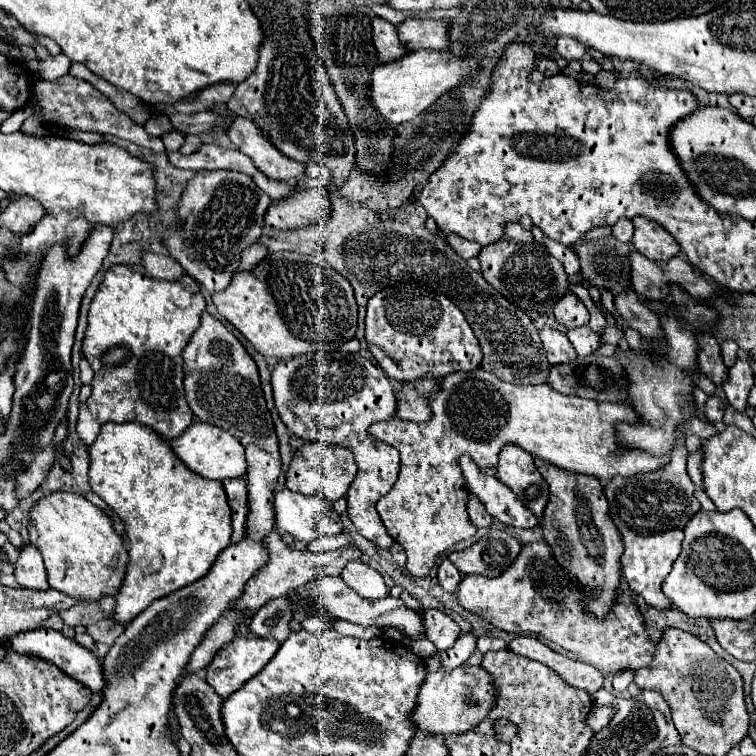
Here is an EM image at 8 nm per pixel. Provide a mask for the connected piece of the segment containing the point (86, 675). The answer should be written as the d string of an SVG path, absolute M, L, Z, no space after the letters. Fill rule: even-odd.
M38 628L38 630L32 630L32 632L22 632L22 634L16 634L12 638L8 638L10 646L20 652L20 654L32 654L32 656L40 656L52 664L56 664L62 672L66 672L70 678L82 682L84 686L88 686L92 692L96 694L102 694L104 690L104 672L102 672L102 660L86 650L84 646L80 646L78 642L74 642L72 638L66 638L62 632L56 632L56 630L44 630L44 628Z

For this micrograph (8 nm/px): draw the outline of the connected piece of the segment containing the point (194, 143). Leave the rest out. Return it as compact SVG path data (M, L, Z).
M186 136L184 144L182 144L182 148L180 148L178 152L180 152L180 154L194 154L194 152L200 150L202 144L204 144L204 142L200 140L200 136Z

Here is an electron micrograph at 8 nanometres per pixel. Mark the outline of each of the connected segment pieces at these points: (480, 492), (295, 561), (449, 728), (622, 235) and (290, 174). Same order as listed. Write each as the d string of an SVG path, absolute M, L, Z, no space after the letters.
M462 456L460 466L468 490L480 498L492 518L518 528L534 528L538 524L538 518L516 498L516 494L496 476L482 472L470 456Z
M272 530L266 538L264 538L264 546L268 550L268 562L264 564L264 568L260 568L248 582L244 588L244 594L236 600L236 606L240 610L246 610L250 614L254 614L258 608L262 608L264 604L268 604L274 598L286 596L290 590L308 584L310 580L316 580L318 576L340 576L342 568L350 562L350 560L360 560L362 552L358 548L342 548L342 550L328 551L320 554L312 554L312 552L300 552L300 550L292 550L288 548L282 540L280 540L280 532Z
M462 664L452 672L438 670L428 674L418 694L418 706L414 710L412 722L420 728L422 734L462 734L482 722L496 702L498 690L494 688L490 674L482 666Z
M620 218L620 220L612 226L612 234L614 234L620 242L630 242L630 240L632 240L632 234L634 234L632 222L630 222L628 218Z
M248 118L236 120L228 130L228 136L234 146L244 152L252 164L270 180L288 182L304 174L304 166L282 156Z

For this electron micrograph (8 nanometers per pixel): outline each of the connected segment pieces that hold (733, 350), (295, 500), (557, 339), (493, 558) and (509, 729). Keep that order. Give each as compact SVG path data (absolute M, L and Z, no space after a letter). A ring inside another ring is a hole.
M734 340L722 342L720 350L722 350L722 360L724 360L726 368L732 368L732 364L736 362L736 354L738 354L738 346L734 344Z
M280 490L274 494L274 522L278 530L284 530L304 542L314 542L320 535L336 535L343 530L340 516L332 510L328 500L320 496L294 494L290 490Z
M542 328L540 338L542 338L542 344L544 344L550 364L566 364L566 362L578 358L578 354L574 352L566 334L552 330L552 328Z
M490 530L474 546L452 552L448 558L462 574L500 576L518 556L522 544L504 530Z
M498 720L496 724L496 736L498 736L498 740L504 740L504 742L508 742L508 740L512 740L514 736L516 736L516 726L514 724L510 724L508 720Z

